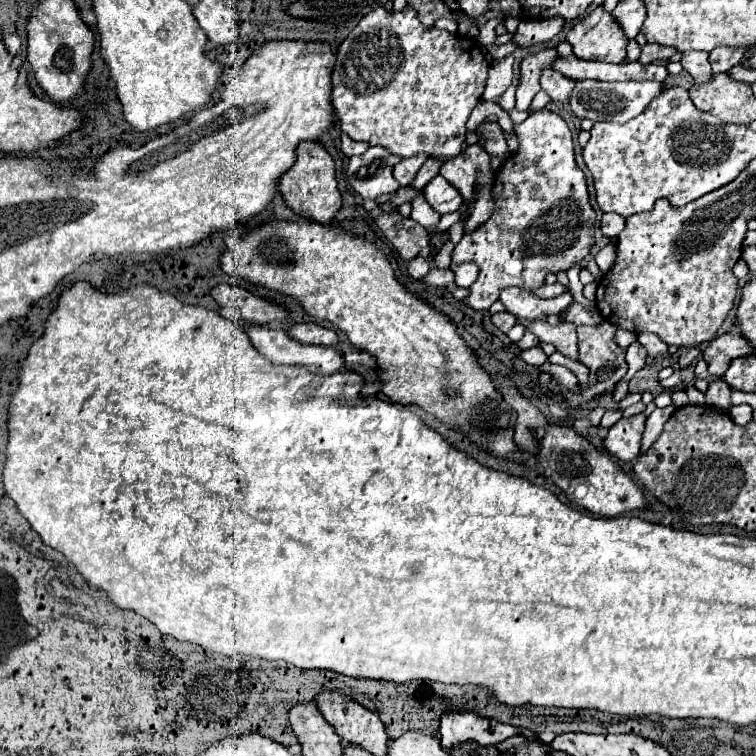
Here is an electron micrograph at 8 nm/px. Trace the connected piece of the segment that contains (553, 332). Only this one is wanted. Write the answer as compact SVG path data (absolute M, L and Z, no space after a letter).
M546 319L534 321L528 331L532 331L542 343L552 343L562 355L578 361L578 341L576 341L576 325L562 321L558 327L550 327Z

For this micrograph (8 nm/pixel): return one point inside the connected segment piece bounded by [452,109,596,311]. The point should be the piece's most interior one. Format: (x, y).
(543, 222)

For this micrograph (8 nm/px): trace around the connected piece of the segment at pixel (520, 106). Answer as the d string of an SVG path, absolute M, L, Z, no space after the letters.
M548 49L538 51L536 55L528 55L522 65L520 65L520 85L516 89L516 109L518 111L528 111L530 101L538 91L540 91L540 75L546 67L550 67L554 61L554 55Z

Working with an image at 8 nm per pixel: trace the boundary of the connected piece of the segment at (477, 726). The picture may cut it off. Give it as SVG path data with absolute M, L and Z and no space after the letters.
M448 709L440 719L440 743L450 749L462 741L476 741L480 745L496 745L504 741L510 733L504 727L514 727L500 723L492 717L480 717L472 709Z

